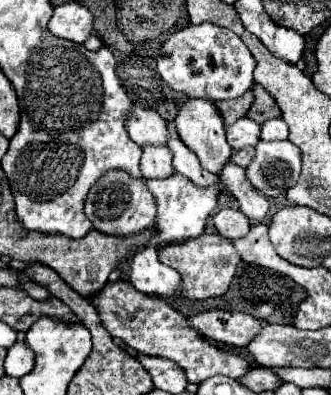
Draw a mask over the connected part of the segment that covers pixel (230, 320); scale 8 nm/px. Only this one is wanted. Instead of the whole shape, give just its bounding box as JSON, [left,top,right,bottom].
[190,310,266,348]

